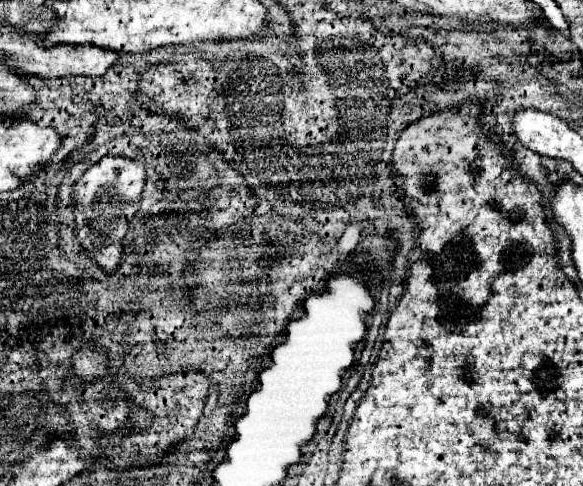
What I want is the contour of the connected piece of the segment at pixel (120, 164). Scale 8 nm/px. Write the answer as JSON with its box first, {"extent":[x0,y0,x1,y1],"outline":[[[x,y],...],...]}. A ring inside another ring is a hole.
{"extent":[74,155,144,273],"outline":[[[106,155],[94,163],[74,187],[76,199],[76,227],[80,245],[88,251],[96,265],[106,273],[112,273],[122,263],[122,239],[124,223],[138,211],[138,201],[144,189],[144,167],[128,157]]]}

